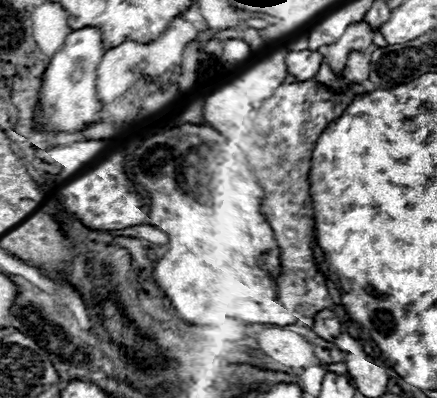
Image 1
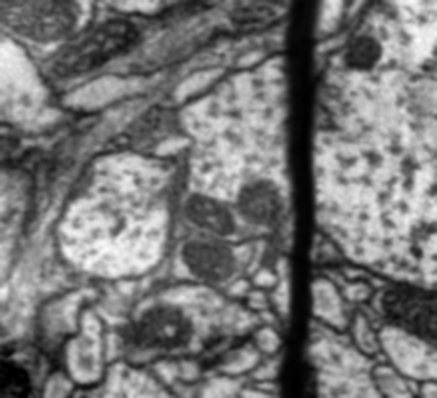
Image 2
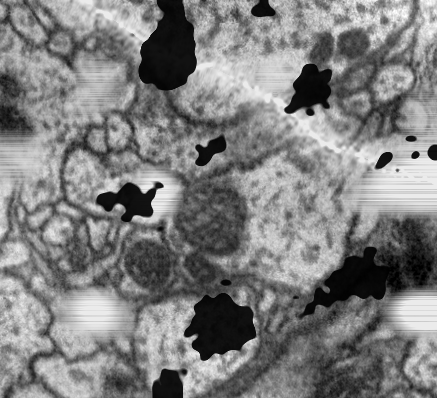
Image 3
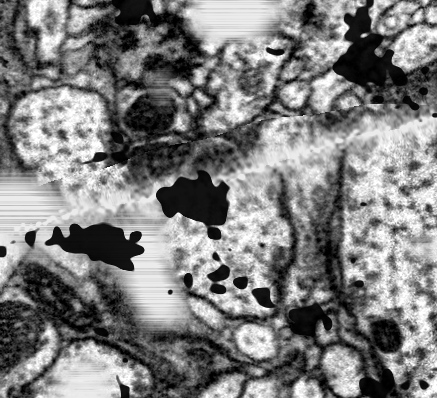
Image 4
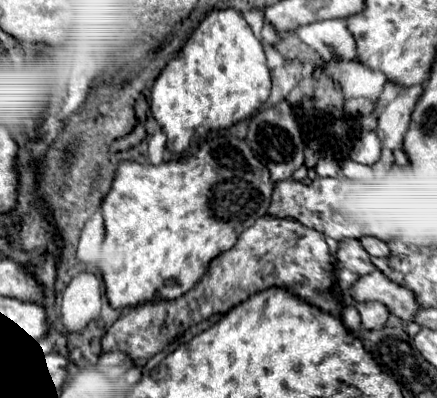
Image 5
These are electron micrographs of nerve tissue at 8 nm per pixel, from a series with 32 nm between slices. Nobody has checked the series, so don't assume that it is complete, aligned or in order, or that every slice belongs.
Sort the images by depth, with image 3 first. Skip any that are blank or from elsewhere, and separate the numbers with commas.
3, 1, 5, 4, 2

